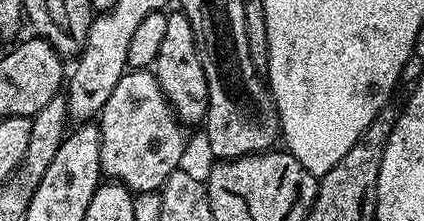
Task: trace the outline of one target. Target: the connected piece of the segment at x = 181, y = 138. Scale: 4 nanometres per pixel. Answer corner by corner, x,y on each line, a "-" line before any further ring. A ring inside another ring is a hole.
128,70
117,82
113,94
109,94
109,102
98,114
99,145
101,146
100,173
112,181
124,184
132,193
159,192
163,183
182,164
183,151
187,148
187,136
184,125
180,124
179,117
175,115
161,86
157,82
154,71

